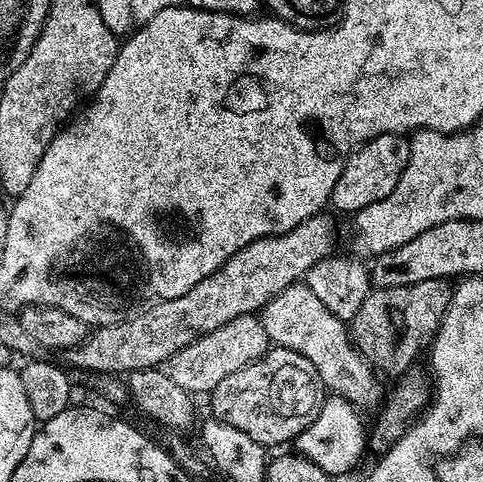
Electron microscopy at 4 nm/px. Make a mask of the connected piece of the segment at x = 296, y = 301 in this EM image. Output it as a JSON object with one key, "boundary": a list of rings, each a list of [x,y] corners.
{"boundary":[[[304,284],[284,288],[262,307],[260,317],[274,346],[300,352],[300,356],[316,364],[316,372],[320,372],[320,380],[324,380],[331,395],[346,399],[362,412],[373,411],[383,401],[384,390],[382,394],[379,375],[354,345],[347,323],[332,316],[332,312],[328,312],[328,308],[316,300],[312,288]]]}

